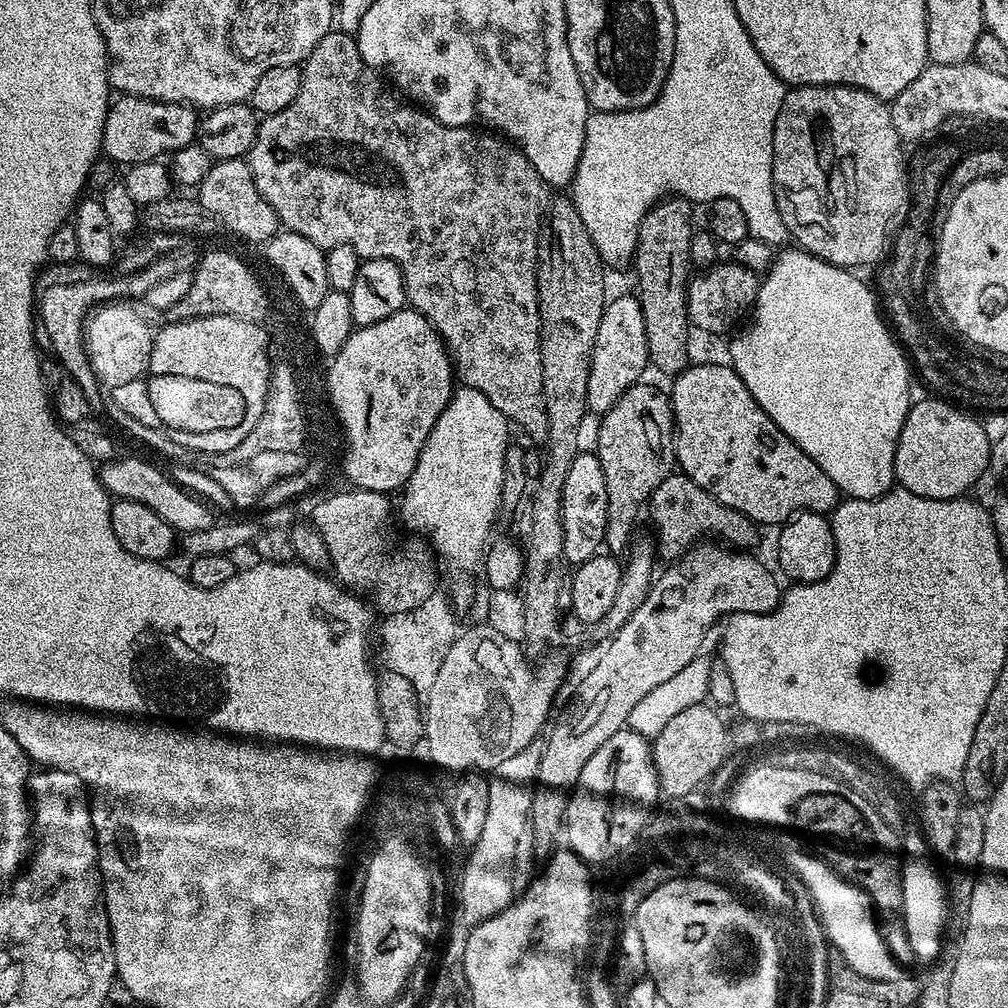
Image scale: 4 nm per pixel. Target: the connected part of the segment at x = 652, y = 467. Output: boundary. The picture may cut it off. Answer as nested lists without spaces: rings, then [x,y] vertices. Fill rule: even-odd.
[[[636,384],[626,394],[622,394],[622,398],[608,412],[603,413],[596,434],[594,451],[606,481],[607,514],[613,519],[632,519],[638,512],[637,507],[647,501],[653,490],[671,475],[674,468],[671,399],[646,384]],[[654,403],[657,424],[648,427],[644,416],[651,412],[651,404]]]

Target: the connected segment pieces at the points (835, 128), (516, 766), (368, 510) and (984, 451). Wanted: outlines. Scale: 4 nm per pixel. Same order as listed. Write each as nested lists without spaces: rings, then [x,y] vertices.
[[[805,84],[785,91],[784,101],[778,110],[778,118],[774,122],[772,135],[772,185],[774,198],[778,202],[778,214],[782,214],[782,222],[786,226],[789,237],[803,251],[817,256],[820,260],[825,260],[827,264],[849,270],[860,270],[856,268],[864,268],[867,264],[876,266],[885,259],[896,235],[892,228],[895,228],[896,223],[899,223],[901,216],[904,215],[904,191],[908,188],[904,170],[900,167],[900,161],[903,159],[896,147],[898,137],[900,136],[894,130],[892,121],[892,109],[886,107],[884,101],[878,99],[877,96],[861,88],[850,88],[846,84]]]
[[[521,757],[510,758],[500,765],[498,772],[508,780],[487,781],[488,805],[486,822],[482,825],[482,834],[471,845],[466,858],[469,861],[468,874],[464,882],[464,897],[458,900],[460,913],[473,929],[491,916],[496,916],[507,908],[514,899],[512,892],[512,863],[516,860],[516,847],[520,844],[520,835],[526,832],[526,796],[514,781],[520,776]]]
[[[346,488],[346,491],[332,494],[316,503],[308,520],[326,548],[325,555],[327,559],[330,558],[334,570],[333,579],[340,583],[341,587],[347,584],[352,588],[356,588],[358,584],[384,584],[358,588],[370,590],[376,604],[386,612],[396,612],[418,604],[430,592],[433,574],[428,572],[424,562],[418,560],[412,560],[412,574],[406,574],[404,570],[392,570],[392,566],[384,562],[384,556],[379,553],[379,549],[386,544],[382,530],[390,514],[388,500],[389,497],[382,492]]]
[[[927,399],[917,404],[915,401],[909,407],[890,468],[896,471],[895,483],[907,492],[931,500],[955,500],[963,497],[967,488],[977,487],[980,477],[987,470],[991,447],[983,423],[975,415],[947,400]]]

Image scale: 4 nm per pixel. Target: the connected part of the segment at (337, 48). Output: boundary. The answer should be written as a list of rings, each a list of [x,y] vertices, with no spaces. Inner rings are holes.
[[[333,30],[326,34],[326,38],[322,38],[322,42],[318,42],[318,46],[314,46],[314,50],[309,56],[302,61],[300,68],[300,85],[298,86],[298,94],[294,98],[294,102],[290,102],[290,106],[286,106],[286,110],[278,110],[278,114],[273,116],[265,116],[259,121],[259,128],[254,138],[253,146],[247,152],[246,159],[250,166],[250,174],[254,178],[254,186],[258,186],[258,194],[262,194],[262,198],[266,198],[266,202],[270,202],[270,206],[274,210],[274,214],[278,217],[281,225],[287,231],[294,234],[302,234],[302,238],[308,238],[310,242],[314,242],[314,246],[322,249],[330,249],[334,246],[350,246],[358,253],[361,261],[366,260],[389,260],[398,266],[398,270],[404,279],[404,295],[407,303],[415,312],[421,312],[430,322],[430,326],[434,329],[441,340],[444,341],[445,348],[448,349],[448,355],[452,358],[454,365],[454,376],[463,387],[478,390],[478,394],[486,396],[486,402],[490,402],[490,406],[494,406],[494,410],[498,410],[513,425],[516,424],[529,436],[532,440],[547,441],[548,438],[548,419],[544,410],[544,395],[542,394],[542,358],[540,357],[540,302],[536,299],[536,249],[539,245],[542,235],[542,204],[540,208],[540,188],[542,189],[542,181],[540,176],[534,170],[534,166],[530,166],[530,162],[520,152],[519,148],[511,143],[505,142],[503,139],[497,138],[495,135],[483,136],[482,133],[476,132],[475,127],[455,128],[454,126],[446,126],[442,122],[438,122],[433,116],[429,116],[427,112],[416,106],[409,106],[407,103],[399,104],[386,89],[380,85],[381,77],[376,69],[370,68],[368,63],[362,58],[362,54],[358,50],[355,39],[349,33],[339,30]]]

